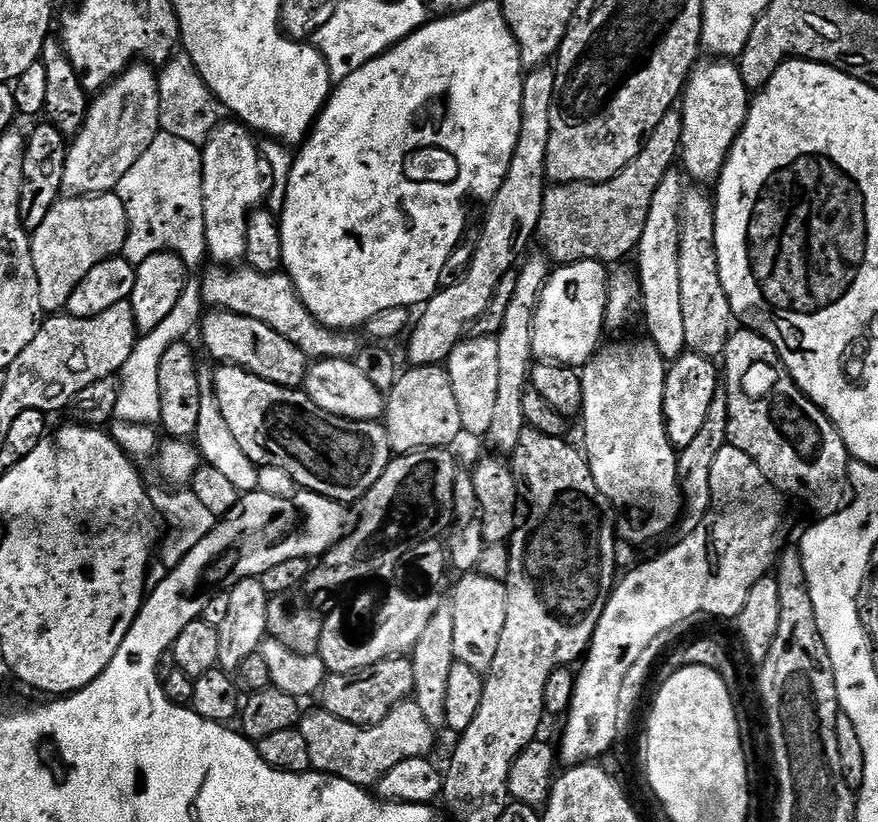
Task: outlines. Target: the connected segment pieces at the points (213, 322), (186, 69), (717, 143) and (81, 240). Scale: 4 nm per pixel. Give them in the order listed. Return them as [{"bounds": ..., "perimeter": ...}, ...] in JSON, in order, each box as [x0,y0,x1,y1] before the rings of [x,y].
[{"bounds":[201,309,310,388],"perimeter":[[[211,309],[201,319],[201,332],[207,350],[219,363],[238,365],[258,377],[287,388],[300,388],[305,383],[310,367],[309,357],[258,319],[246,318],[245,315],[224,309]]]},{"bounds":[158,51,226,147],"perimeter":[[[177,51],[158,76],[159,82],[159,126],[172,137],[185,139],[196,147],[208,140],[217,125],[223,123],[226,109],[217,96],[206,86],[198,74],[193,60],[184,51]]]},{"bounds":[678,58,750,181],"perimeter":[[[708,58],[708,61],[697,63],[692,69],[687,84],[684,85],[682,103],[680,108],[680,132],[678,128],[678,144],[682,149],[684,164],[696,176],[704,180],[715,181],[720,171],[724,168],[724,162],[732,152],[734,142],[744,129],[744,123],[748,121],[748,106],[750,103],[750,89],[744,85],[744,79],[739,67],[735,63],[724,58]]]},{"bounds":[31,191,128,314],"perimeter":[[[115,191],[102,192],[94,196],[68,196],[60,198],[46,214],[35,232],[31,233],[32,253],[34,254],[34,274],[38,274],[38,298],[42,298],[45,313],[60,314],[66,309],[71,294],[78,284],[86,278],[94,266],[104,260],[119,257],[124,251],[128,237],[128,219],[124,204]]]}]

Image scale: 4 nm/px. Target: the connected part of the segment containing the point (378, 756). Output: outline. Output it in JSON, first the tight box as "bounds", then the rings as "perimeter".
{"bounds":[298,698,434,786],"perimeter":[[[412,698],[399,700],[394,710],[390,710],[390,714],[386,714],[386,718],[382,718],[382,722],[377,724],[351,724],[334,718],[334,714],[329,712],[315,711],[305,711],[301,715],[298,727],[302,738],[306,738],[306,750],[310,750],[312,768],[326,776],[337,776],[346,782],[354,782],[361,786],[376,786],[383,776],[394,770],[394,766],[398,766],[398,762],[406,762],[406,758],[427,757],[428,751],[432,748],[434,730],[430,722],[426,722],[426,717],[422,714],[422,706],[418,706]]]}

